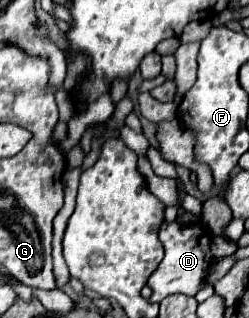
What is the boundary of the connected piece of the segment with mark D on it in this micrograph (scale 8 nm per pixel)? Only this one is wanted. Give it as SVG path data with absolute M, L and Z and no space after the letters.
M163 224L159 238L165 246L165 258L161 260L159 268L151 274L149 286L153 288L151 302L161 302L169 294L187 294L195 296L203 282L207 282L209 266L211 266L211 252L209 252L209 232L201 228L201 224Z

